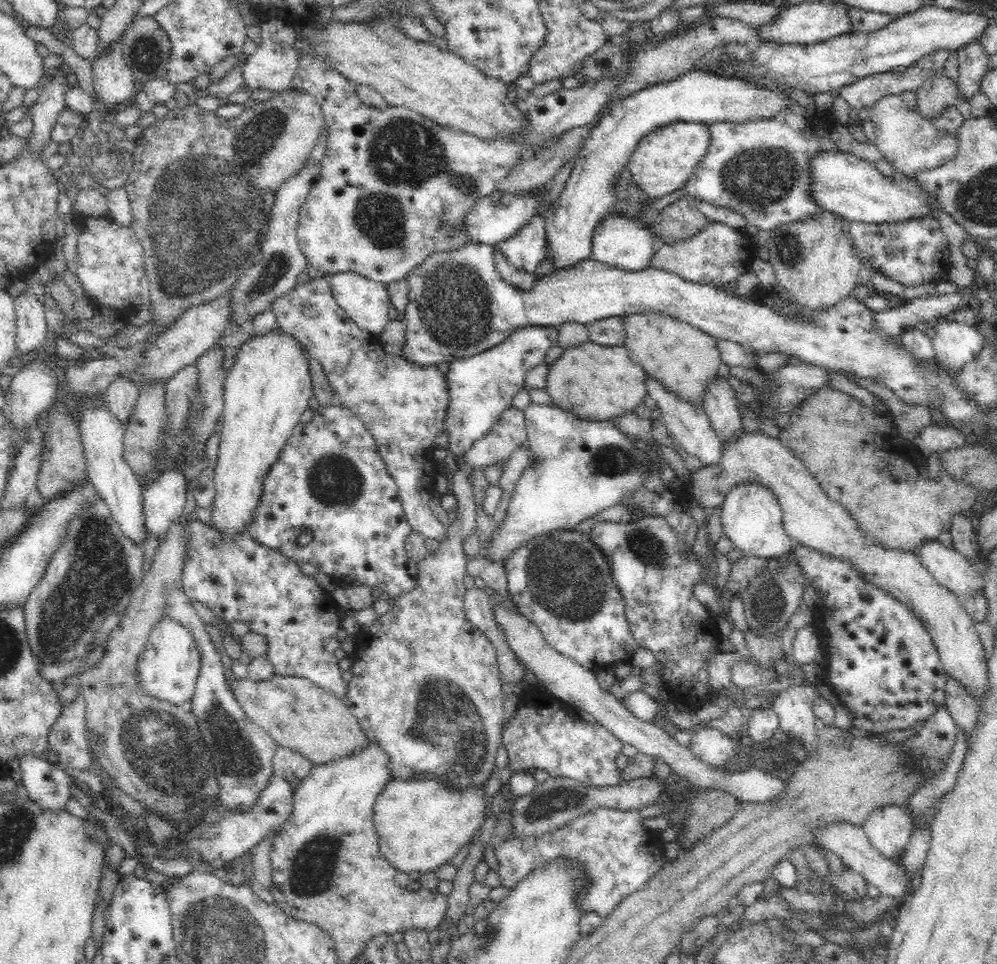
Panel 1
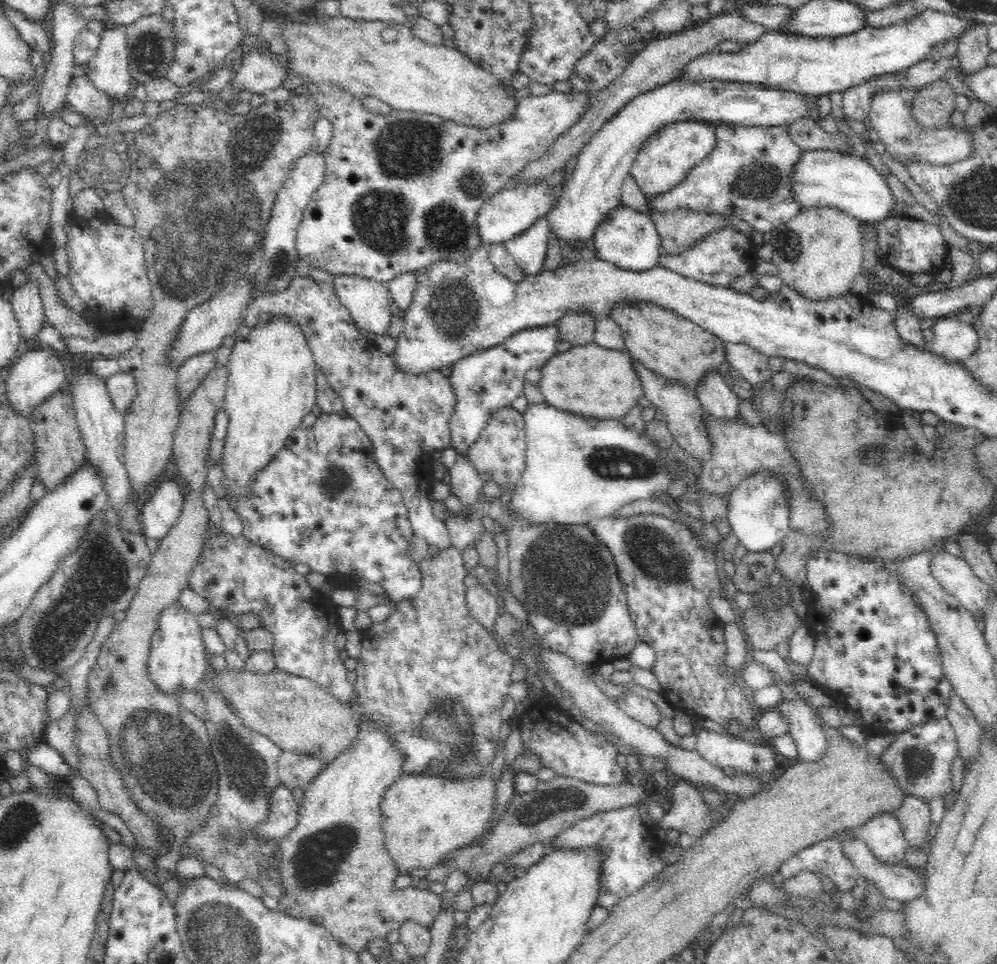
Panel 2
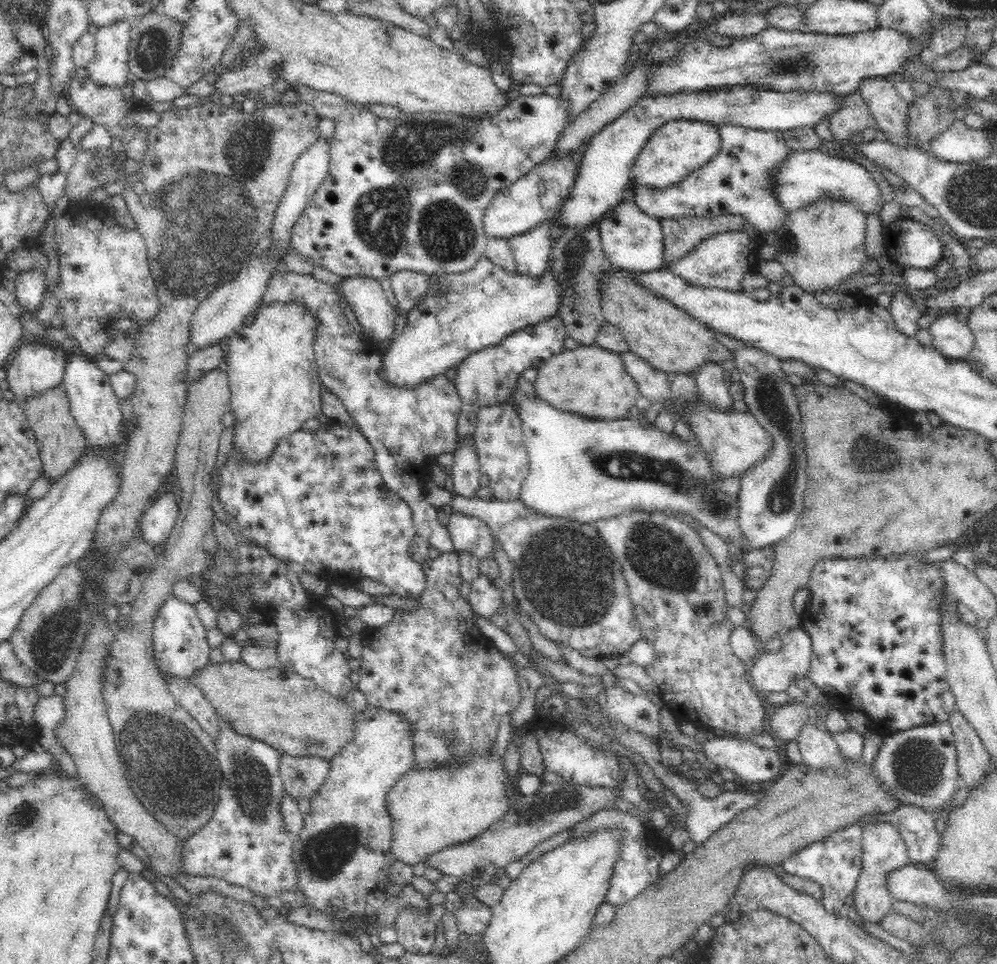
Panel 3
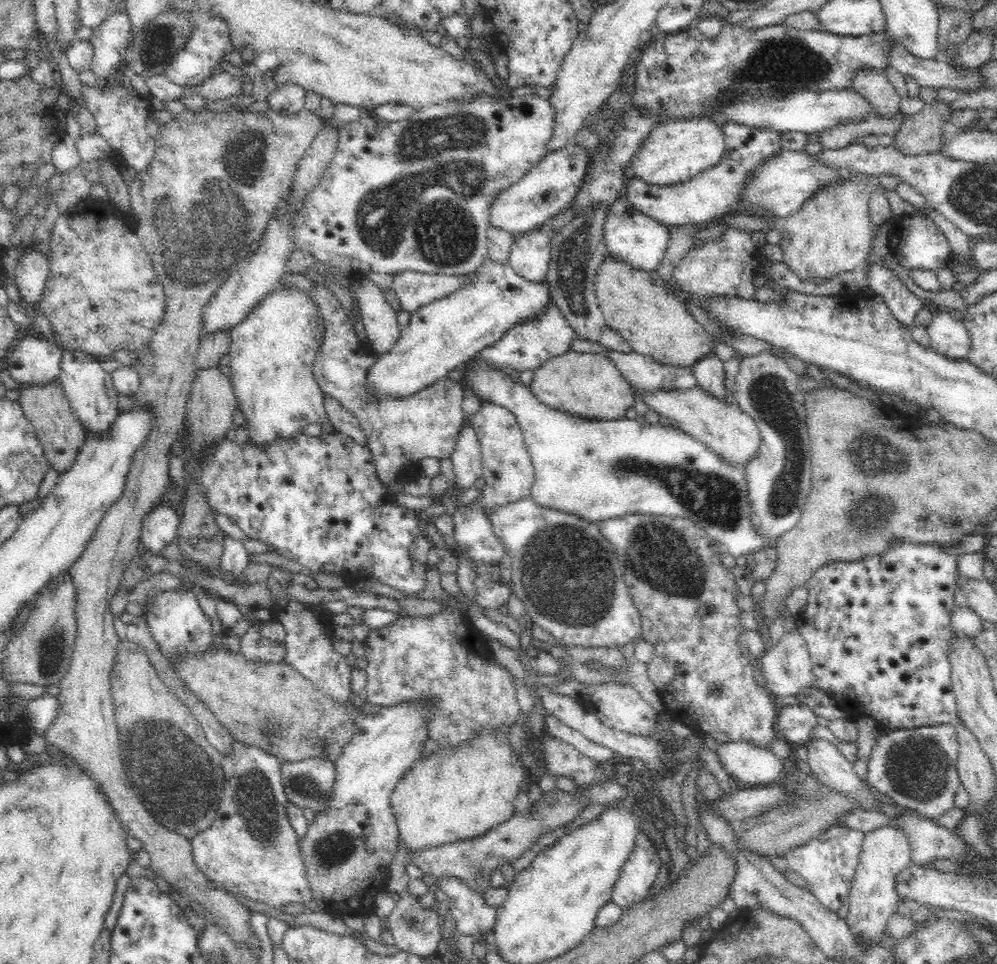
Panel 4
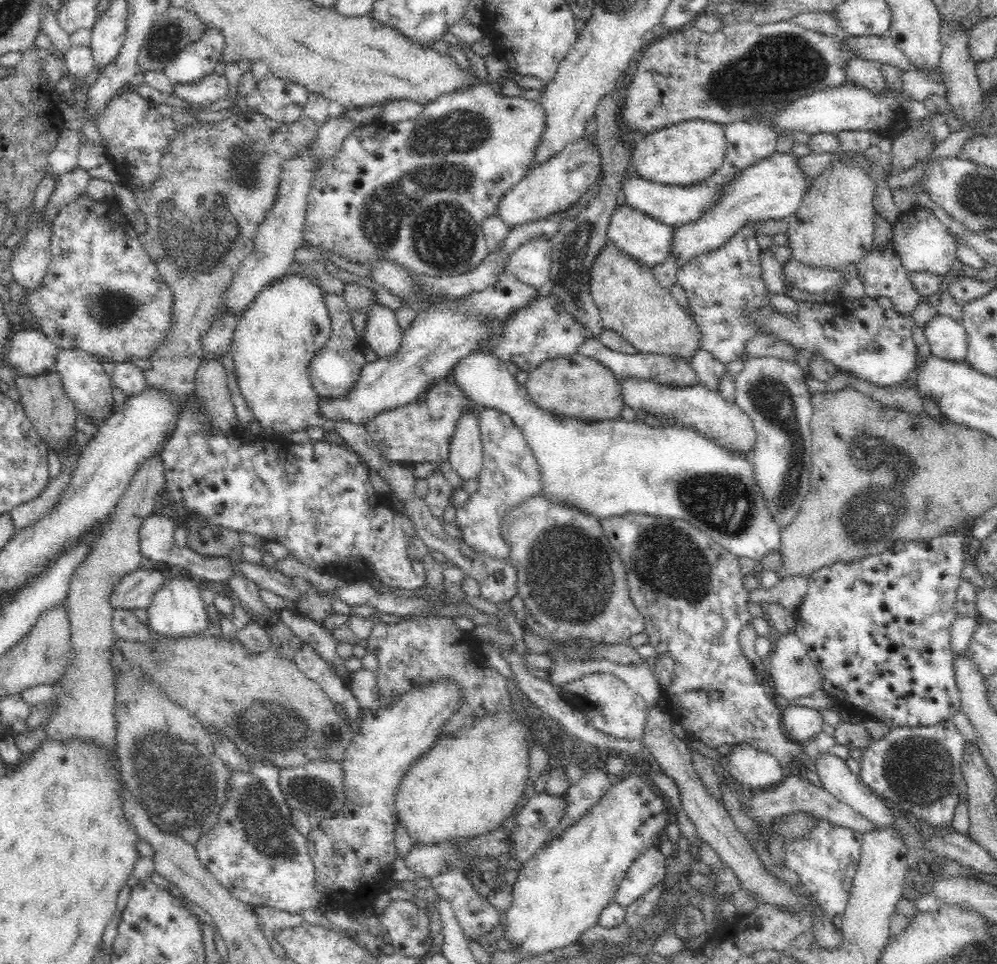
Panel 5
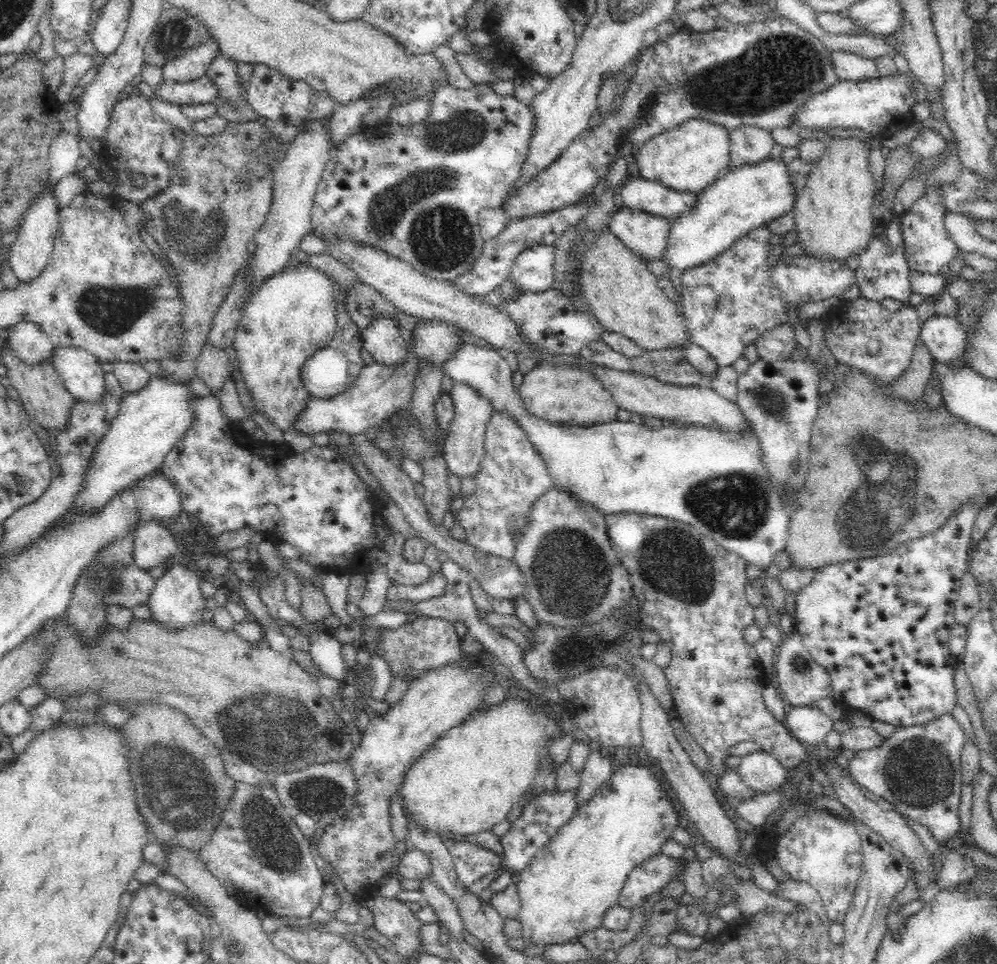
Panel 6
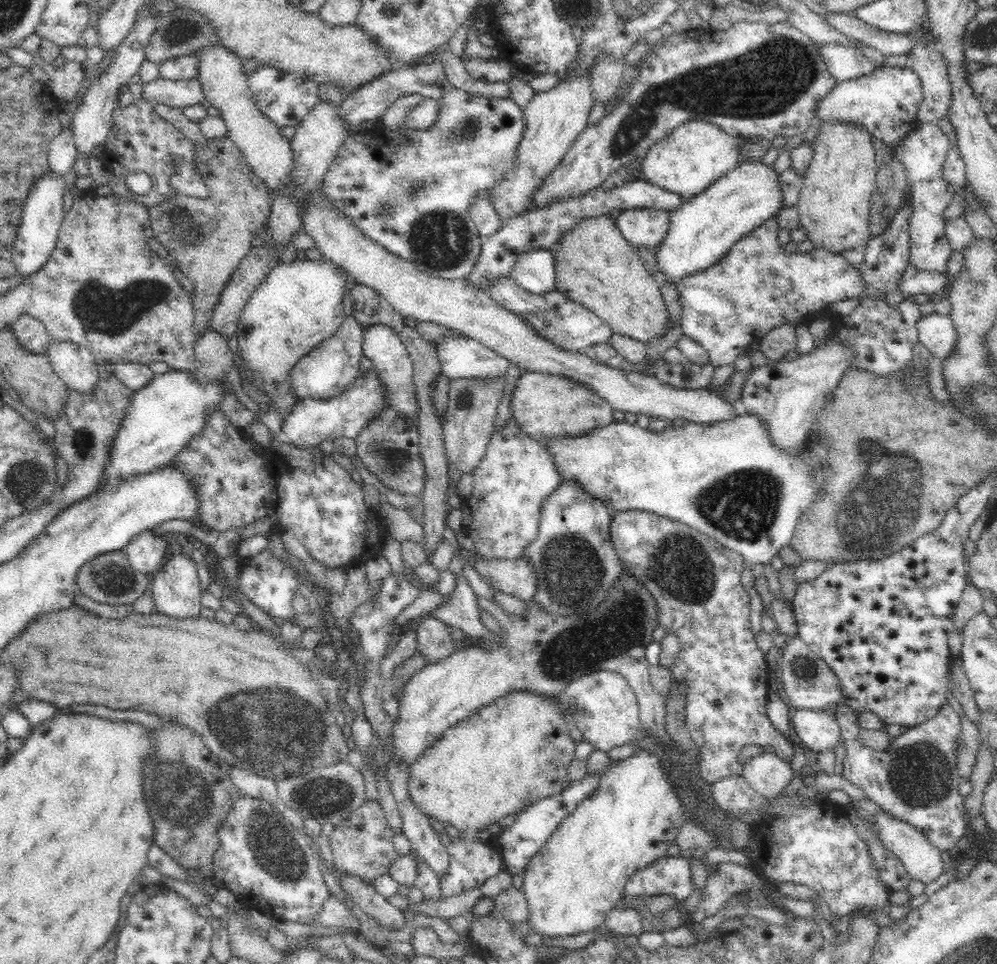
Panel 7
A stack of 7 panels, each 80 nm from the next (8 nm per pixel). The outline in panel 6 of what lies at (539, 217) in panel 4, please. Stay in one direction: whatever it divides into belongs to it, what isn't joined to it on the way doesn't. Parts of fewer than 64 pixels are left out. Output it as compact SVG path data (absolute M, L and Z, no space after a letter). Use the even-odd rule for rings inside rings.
M782 16L768 22L730 22L727 27L714 28L700 34L688 27L684 27L684 32L673 32L640 52L636 74L626 80L628 91L619 110L615 114L608 114L597 128L590 128L576 138L555 162L524 181L518 190L505 199L501 209L510 221L542 216L576 205L584 201L599 184L614 156L634 156L648 138L654 138L692 119L704 119L731 132L732 127L736 126L760 126L771 132L779 127L791 128L791 114L808 95L823 91L840 81L834 71L832 54L834 50L826 47L820 37Z

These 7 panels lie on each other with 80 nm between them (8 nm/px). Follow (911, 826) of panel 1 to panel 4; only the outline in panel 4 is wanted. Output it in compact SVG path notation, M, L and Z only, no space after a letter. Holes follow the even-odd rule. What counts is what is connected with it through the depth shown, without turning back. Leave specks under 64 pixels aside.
M881 826L864 833L862 852L849 894L848 914L846 920L856 936L866 939L868 943L882 942L885 926L890 915L896 912L900 902L894 891L894 877L910 864L910 847L906 835L891 826Z

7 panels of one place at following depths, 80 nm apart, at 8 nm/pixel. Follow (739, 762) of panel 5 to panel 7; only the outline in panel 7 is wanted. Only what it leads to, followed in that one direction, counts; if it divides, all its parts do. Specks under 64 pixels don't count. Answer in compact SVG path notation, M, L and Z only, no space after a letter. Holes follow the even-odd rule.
M766 751L748 758L741 767L746 782L765 799L778 797L795 775L790 763Z

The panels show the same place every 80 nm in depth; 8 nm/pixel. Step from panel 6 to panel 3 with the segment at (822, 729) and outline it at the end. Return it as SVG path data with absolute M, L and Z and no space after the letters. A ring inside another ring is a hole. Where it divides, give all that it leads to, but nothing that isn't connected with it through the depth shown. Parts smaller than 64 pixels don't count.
M789 702L777 708L774 712L768 712L768 716L763 720L764 730L771 734L776 740L795 740L799 726L808 719L808 711L802 703Z

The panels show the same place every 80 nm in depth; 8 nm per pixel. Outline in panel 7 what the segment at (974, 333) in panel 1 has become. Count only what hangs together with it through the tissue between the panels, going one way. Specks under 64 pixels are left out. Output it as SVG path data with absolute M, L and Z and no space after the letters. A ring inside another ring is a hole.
M934 312L930 316L922 316L917 327L919 342L931 352L931 356L944 361L956 350L959 334L950 315Z

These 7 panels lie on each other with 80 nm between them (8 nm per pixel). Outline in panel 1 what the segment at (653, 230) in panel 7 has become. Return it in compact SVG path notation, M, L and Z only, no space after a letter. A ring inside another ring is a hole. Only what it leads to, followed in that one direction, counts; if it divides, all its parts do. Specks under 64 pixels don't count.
M610 213L604 215L604 218L598 221L591 237L592 260L629 272L637 272L650 267L651 254L658 245L658 242L654 240L654 233L646 228L644 224Z

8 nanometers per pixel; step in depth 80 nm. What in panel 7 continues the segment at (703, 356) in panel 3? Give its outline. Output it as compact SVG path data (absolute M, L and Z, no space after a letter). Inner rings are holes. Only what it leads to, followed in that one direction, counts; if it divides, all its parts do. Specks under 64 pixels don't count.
M605 216L584 218L554 248L555 289L579 302L608 325L612 333L648 343L676 326L661 293L660 281L646 271L638 249L630 246Z

